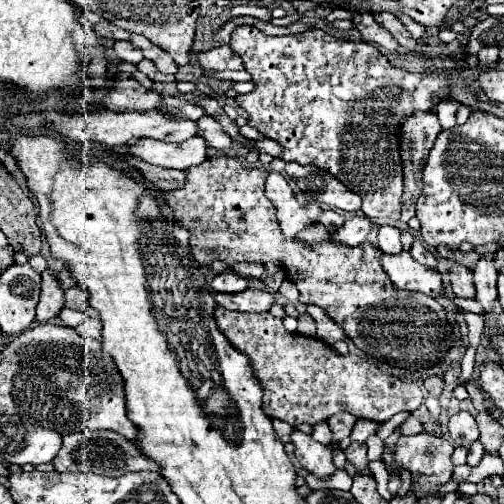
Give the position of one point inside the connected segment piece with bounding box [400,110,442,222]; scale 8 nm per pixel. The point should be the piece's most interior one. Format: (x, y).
(418, 134)

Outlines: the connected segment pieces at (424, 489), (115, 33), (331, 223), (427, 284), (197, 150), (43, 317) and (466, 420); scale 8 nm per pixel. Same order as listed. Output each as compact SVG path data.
M422 432L416 436L400 436L394 446L396 464L412 474L412 492L418 498L440 496L440 488L452 478L452 472L454 472L454 464L450 460L452 452L454 452L452 442L438 438L438 436L432 436L428 432Z
M98 22L92 26L92 30L98 34L98 36L104 36L104 38L110 38L110 40L128 40L128 32L120 30L118 26L110 24L110 22Z
M324 210L324 212L314 220L314 224L324 224L328 230L332 230L332 228L338 228L338 226L344 224L344 214L338 214L338 212L334 212L334 210Z
M408 252L382 254L382 268L398 288L410 292L424 292L432 298L444 296L440 274L418 264Z
M194 136L182 144L168 144L160 140L138 140L128 146L128 154L136 156L148 164L160 168L186 170L190 166L198 166L206 160L208 144L204 138Z
M46 268L42 272L42 294L36 308L36 320L46 322L58 316L62 308L64 308L64 290L60 288L56 274L50 268Z
M458 412L450 418L450 438L452 442L456 442L458 446L468 446L472 442L478 440L478 428L476 428L476 420L470 412Z

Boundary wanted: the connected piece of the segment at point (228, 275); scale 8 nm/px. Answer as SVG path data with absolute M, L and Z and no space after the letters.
M224 270L220 274L214 276L212 284L210 284L216 292L228 292L228 294L236 294L236 292L242 292L248 288L248 280L238 276L236 272L232 270Z

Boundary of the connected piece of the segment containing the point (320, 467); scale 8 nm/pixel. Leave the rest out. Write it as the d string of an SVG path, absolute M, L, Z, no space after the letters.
M294 430L290 434L290 440L296 446L294 456L304 470L308 470L310 474L314 474L322 480L330 478L336 472L336 466L332 462L330 446L324 446L324 444L316 442L312 436L302 434L300 430Z

